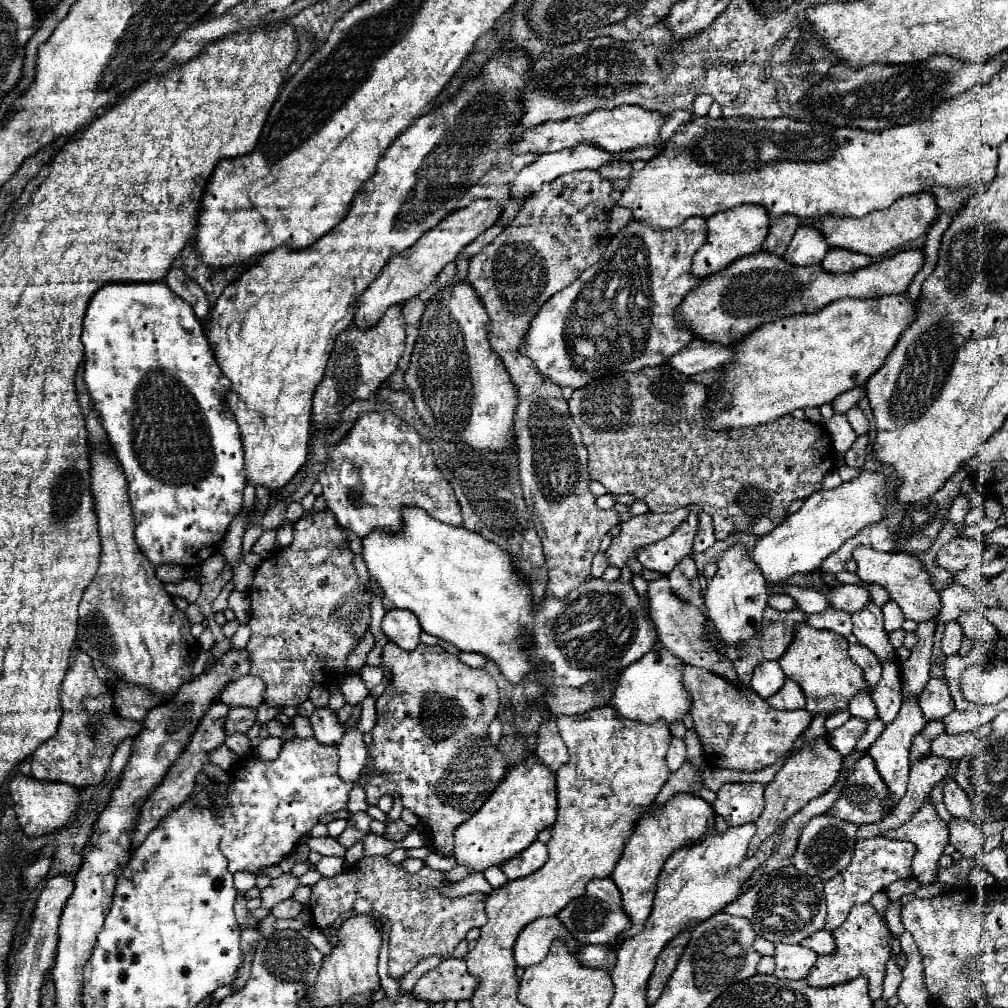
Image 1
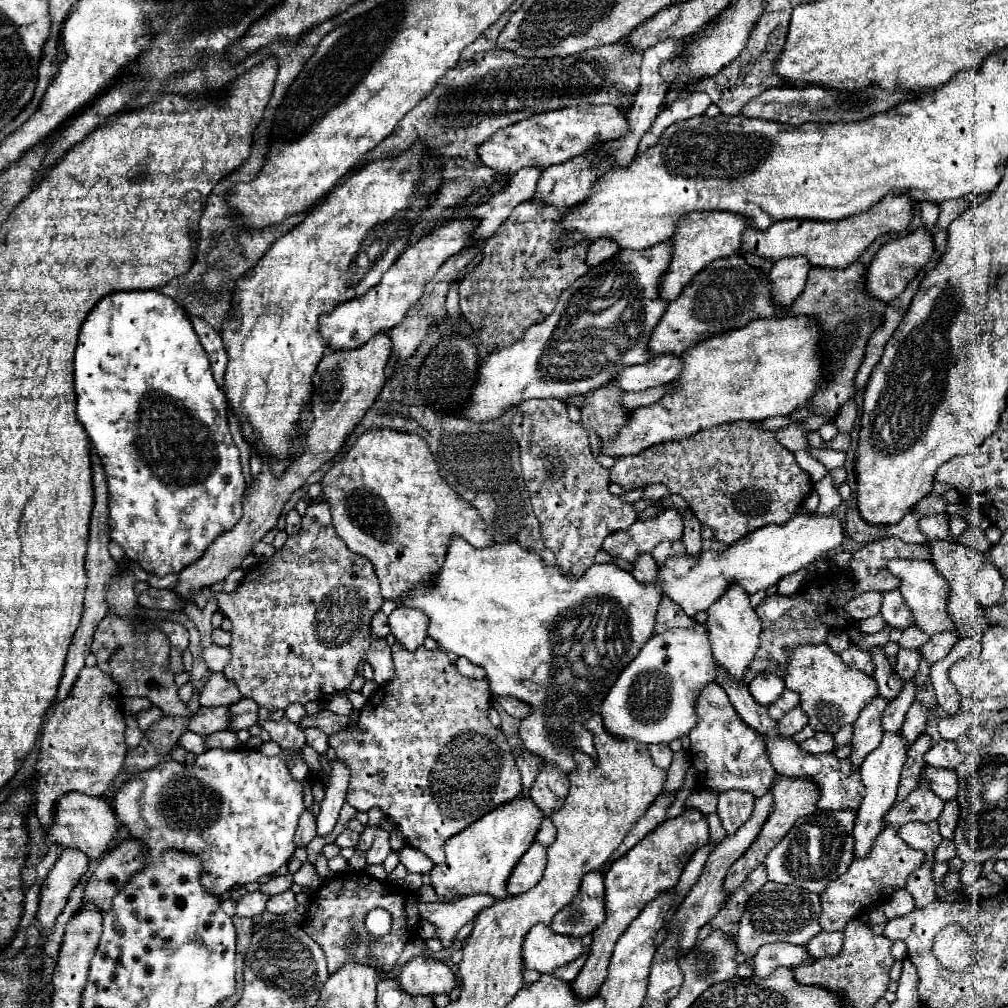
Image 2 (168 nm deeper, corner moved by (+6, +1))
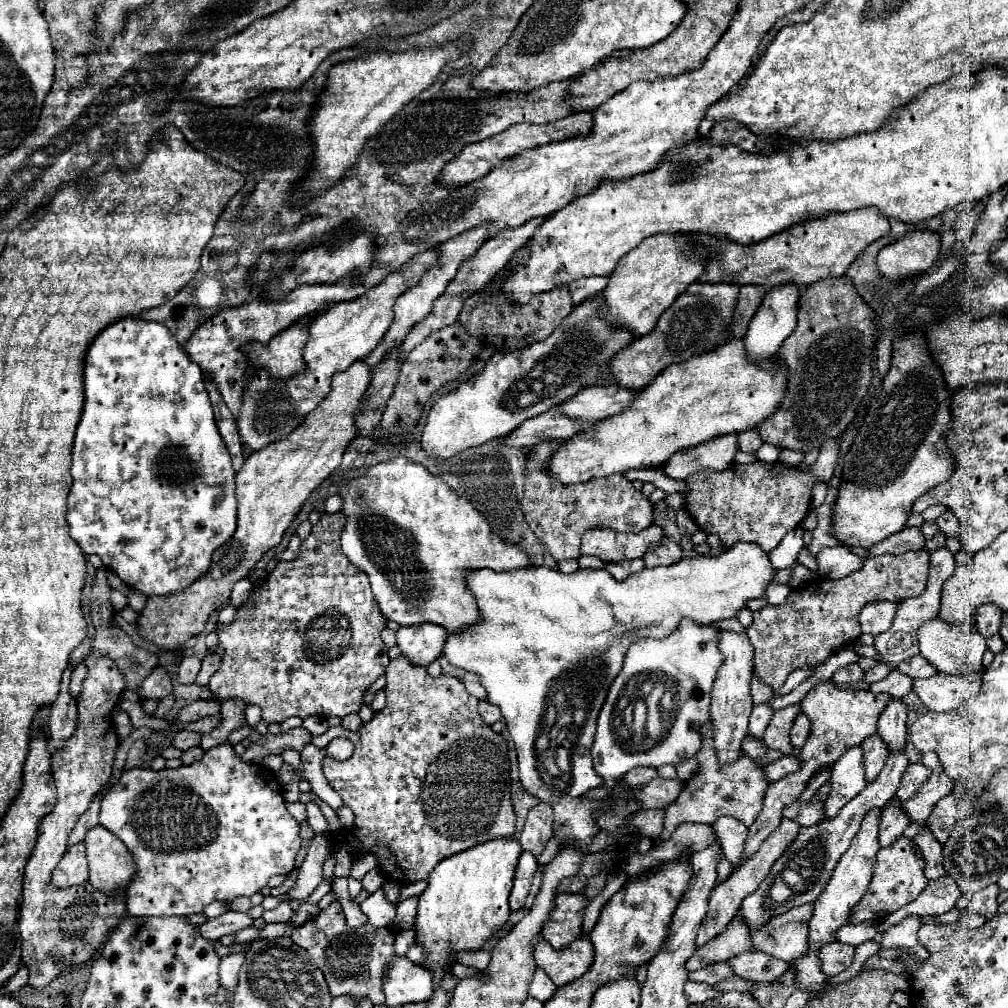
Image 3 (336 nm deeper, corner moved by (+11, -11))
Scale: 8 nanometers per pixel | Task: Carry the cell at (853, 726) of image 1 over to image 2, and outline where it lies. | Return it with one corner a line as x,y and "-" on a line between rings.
815,733
815,737
799,743
799,747
807,753
831,753
833,751
833,735

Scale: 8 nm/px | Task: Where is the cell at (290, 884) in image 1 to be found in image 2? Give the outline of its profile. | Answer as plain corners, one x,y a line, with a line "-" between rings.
255,891
255,893
245,893
235,907
235,915
239,917
257,917
265,911
265,903
267,903
267,895

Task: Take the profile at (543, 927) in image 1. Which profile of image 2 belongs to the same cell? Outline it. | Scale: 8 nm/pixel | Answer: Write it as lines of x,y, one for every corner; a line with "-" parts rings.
537,923
525,937
523,961
527,969
553,973
553,969
567,965
583,955
583,943
577,937
553,933
551,927

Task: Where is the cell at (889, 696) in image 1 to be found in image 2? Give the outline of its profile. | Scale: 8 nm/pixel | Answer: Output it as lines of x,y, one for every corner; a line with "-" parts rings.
875,697
853,723
853,749
849,755
853,769
859,769
863,759
881,743
881,711
885,711
885,705
887,703
881,697

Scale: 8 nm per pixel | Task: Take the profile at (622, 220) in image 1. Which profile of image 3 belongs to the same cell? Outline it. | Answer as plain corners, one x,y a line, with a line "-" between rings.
582,277
574,283
570,283
568,289
570,289
574,305
576,305
576,303
582,303
584,299
600,293
606,285
608,285
608,277

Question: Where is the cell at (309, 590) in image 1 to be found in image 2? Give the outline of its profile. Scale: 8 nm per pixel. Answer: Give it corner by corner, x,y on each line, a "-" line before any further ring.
327,501
311,503
307,507
307,515
303,517
301,531
291,535
285,547
279,549
271,561
259,563
251,569
237,591
219,593
217,599
221,613
233,623
233,641
229,645
231,661
223,669
223,675
239,687
243,697
253,699
269,711
287,709
291,703
305,705
337,693
345,695
355,711
361,711
367,699
349,687
355,679
359,663
363,661
373,668
378,685
384,685
393,678
395,669
391,661
391,647
385,639
373,637
371,633
371,619
377,611
381,611
385,601
379,591
377,575
365,557
351,553
345,541
337,537

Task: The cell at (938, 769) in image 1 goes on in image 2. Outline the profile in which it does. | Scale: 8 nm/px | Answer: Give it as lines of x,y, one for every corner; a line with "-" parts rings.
917,785
917,789
913,793
909,793
909,797
897,805
893,805
889,809
889,813
885,815
885,825
905,825
911,821
919,821
919,823
931,823
939,819
939,813
943,809
943,801
939,797
935,797
929,789

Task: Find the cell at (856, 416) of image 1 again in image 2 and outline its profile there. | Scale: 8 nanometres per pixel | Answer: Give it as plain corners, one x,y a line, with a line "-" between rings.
839,433
833,441
825,443
825,449
833,449
833,451
845,451
845,447
849,447
851,443
851,435
849,433

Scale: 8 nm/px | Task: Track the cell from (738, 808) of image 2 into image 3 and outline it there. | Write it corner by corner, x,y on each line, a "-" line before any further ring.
718,817
714,823
712,823
716,835
718,835
718,841
720,841
720,847
726,855
726,859
732,863
732,865
738,865
740,861
740,855
742,855
742,849
744,849
744,841
746,841
746,831
748,827
742,823
742,821
736,821
734,817

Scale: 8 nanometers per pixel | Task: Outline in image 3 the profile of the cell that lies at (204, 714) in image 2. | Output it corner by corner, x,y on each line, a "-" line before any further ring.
178,731
176,737
174,737
174,741
172,741
172,745
178,747
178,749
182,749
182,751
186,751
186,749
190,749
190,747
198,747
198,745
200,745
200,739
202,739
200,733

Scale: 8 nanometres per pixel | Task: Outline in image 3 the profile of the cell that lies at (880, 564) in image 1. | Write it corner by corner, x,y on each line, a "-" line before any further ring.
934,617
918,627
916,637
920,645
920,655
928,659
940,673
962,673
966,669
982,669
986,639
978,633
974,623
950,623
942,617

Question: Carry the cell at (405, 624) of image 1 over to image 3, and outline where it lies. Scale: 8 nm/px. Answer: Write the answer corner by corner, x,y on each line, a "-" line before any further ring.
436,623
406,625
396,631
396,645
412,665
428,665
442,653
446,631

